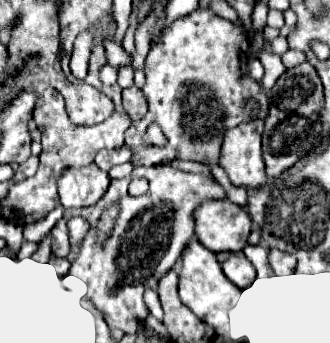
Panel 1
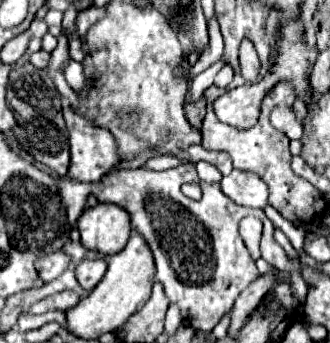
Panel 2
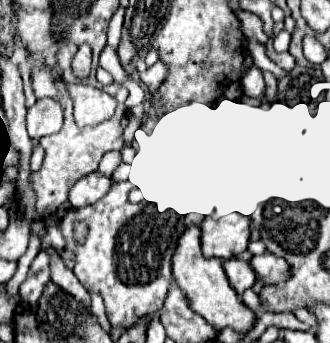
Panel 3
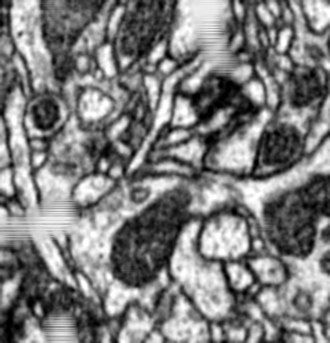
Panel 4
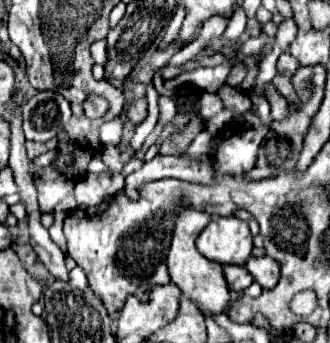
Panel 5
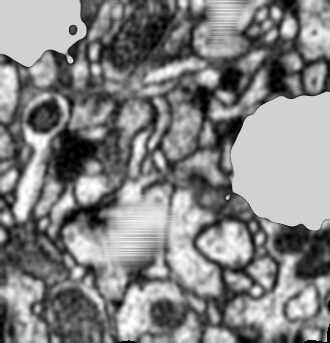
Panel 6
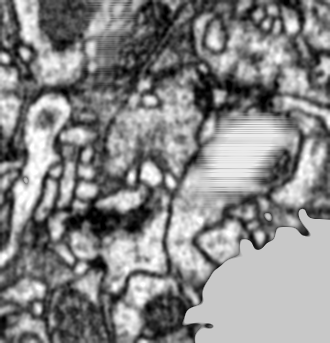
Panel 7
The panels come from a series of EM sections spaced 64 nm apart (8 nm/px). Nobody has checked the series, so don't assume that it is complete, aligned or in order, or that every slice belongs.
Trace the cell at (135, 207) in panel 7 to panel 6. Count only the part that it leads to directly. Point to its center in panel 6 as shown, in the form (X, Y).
(131, 194)

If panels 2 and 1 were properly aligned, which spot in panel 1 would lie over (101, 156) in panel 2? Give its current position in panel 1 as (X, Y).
(228, 156)

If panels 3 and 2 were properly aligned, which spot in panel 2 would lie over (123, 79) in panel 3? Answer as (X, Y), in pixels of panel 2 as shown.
(206, 79)

